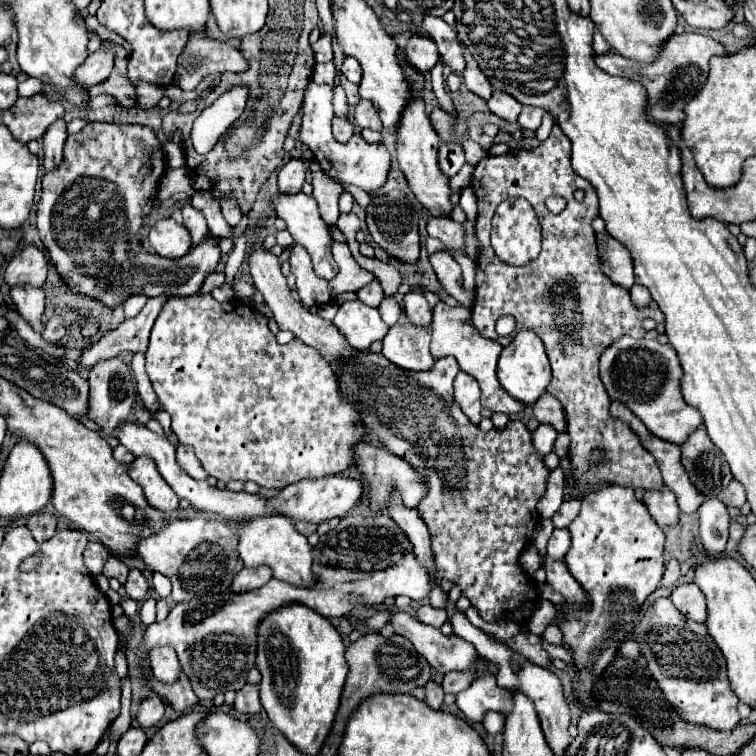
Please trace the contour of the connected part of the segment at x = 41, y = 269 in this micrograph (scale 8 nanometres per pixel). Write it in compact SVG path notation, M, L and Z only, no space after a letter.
M26 245L6 267L6 283L12 285L34 285L42 287L48 273L48 257L36 247Z

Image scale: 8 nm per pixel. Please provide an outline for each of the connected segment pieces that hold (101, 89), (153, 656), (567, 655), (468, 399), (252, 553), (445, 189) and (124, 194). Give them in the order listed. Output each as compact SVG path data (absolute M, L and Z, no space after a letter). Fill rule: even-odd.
M116 45L116 67L112 71L112 75L94 85L92 87L92 95L112 95L118 99L118 103L122 107L136 107L138 105L138 93L136 93L136 87L130 83L128 75L126 75L126 65L128 65L128 53L122 45Z
M156 647L148 655L152 673L162 683L172 683L180 675L180 663L176 659L176 651L172 647Z
M542 637L542 644L543 644L544 649L550 655L551 659L559 658L559 659L565 661L567 666L570 668L570 670L572 670L573 672L576 672L574 664L572 663L572 651L568 647L554 646L554 645L548 643L543 637Z
M460 371L454 379L454 399L460 405L460 409L464 411L464 415L478 425L482 415L480 415L480 387L476 383L476 379L464 371Z
M272 515L272 517L252 517L244 519L238 527L238 553L246 567L258 567L268 565L274 571L274 577L280 581L286 581L290 585L298 587L312 587L314 575L312 575L312 547L308 545L306 537L296 531L294 523L288 517ZM254 523L264 523L254 531Z
M402 59L402 69L404 73L408 75L408 83L414 87L414 99L412 103L406 107L398 127L396 127L396 135L398 135L398 161L400 161L400 169L404 171L406 175L406 181L410 185L410 189L414 191L416 199L430 211L430 215L434 217L450 217L454 205L450 203L450 195L452 195L452 189L450 189L450 179L448 175L442 173L442 169L438 167L438 147L440 147L440 137L438 133L432 129L432 123L426 115L426 109L424 109L424 99L422 99L422 81L424 77L412 69L404 59Z
M88 123L82 131L78 131L74 135L68 135L66 145L64 145L64 161L60 163L60 167L48 171L42 177L42 193L40 193L40 201L38 201L38 231L40 231L40 237L42 237L42 243L46 247L46 251L50 255L50 261L54 263L58 275L64 279L64 283L72 291L76 291L76 293L80 293L84 297L92 297L96 301L102 301L110 309L118 307L120 303L124 303L132 295L146 295L146 297L154 295L156 297L160 293L166 293L166 295L188 297L188 295L194 295L200 289L202 279L206 279L208 273L218 267L220 247L218 247L218 237L212 235L212 233L206 233L204 239L196 245L196 251L190 251L188 255L184 255L184 259L164 259L164 257L160 257L156 253L146 251L144 245L140 243L142 221L152 211L152 205L158 201L158 185L160 185L160 179L164 177L166 169L168 167L166 167L166 157L164 157L164 151L162 151L162 143L158 141L156 133L150 127L144 127L144 125L118 125L118 123Z

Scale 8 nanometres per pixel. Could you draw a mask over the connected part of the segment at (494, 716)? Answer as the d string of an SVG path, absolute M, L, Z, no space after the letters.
M488 711L488 713L484 715L484 719L482 719L482 725L484 725L484 729L486 729L490 735L496 735L496 733L500 733L502 727L504 727L504 717L502 717L500 713L496 713L496 711Z

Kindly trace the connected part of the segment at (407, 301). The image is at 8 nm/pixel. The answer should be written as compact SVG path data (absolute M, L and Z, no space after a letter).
M414 289L414 291L406 293L406 297L404 297L404 311L406 311L408 319L414 325L428 327L432 323L432 309L430 309L422 289Z

